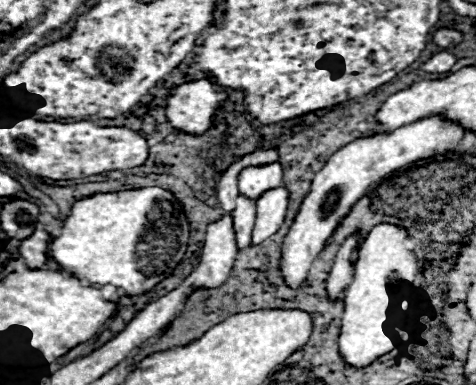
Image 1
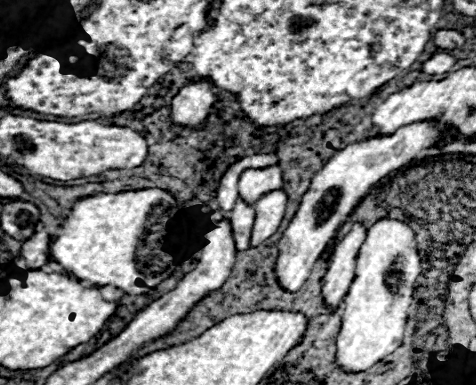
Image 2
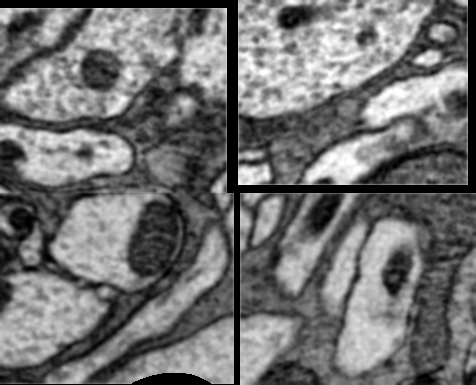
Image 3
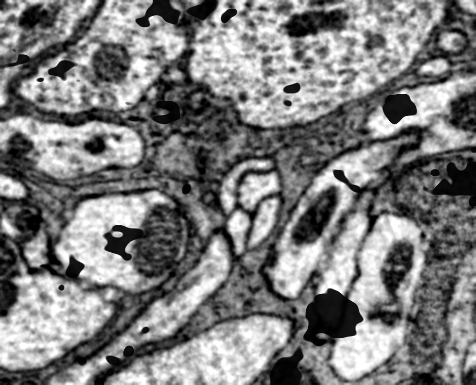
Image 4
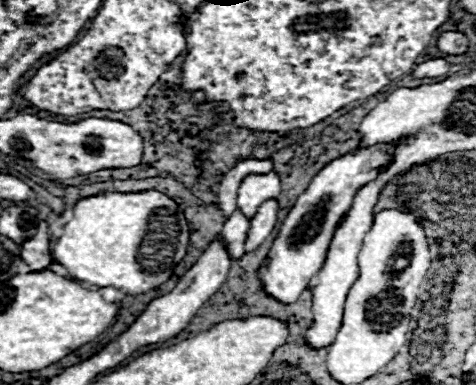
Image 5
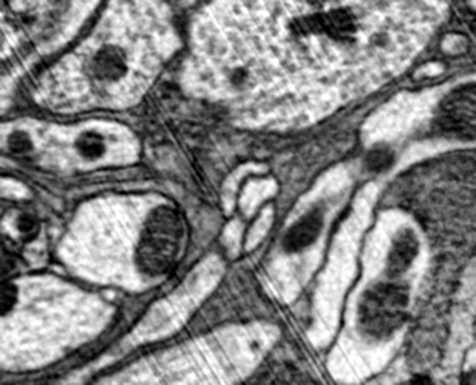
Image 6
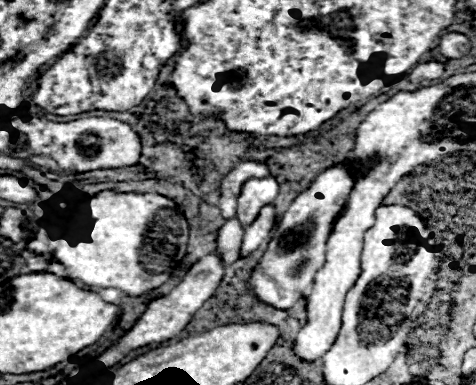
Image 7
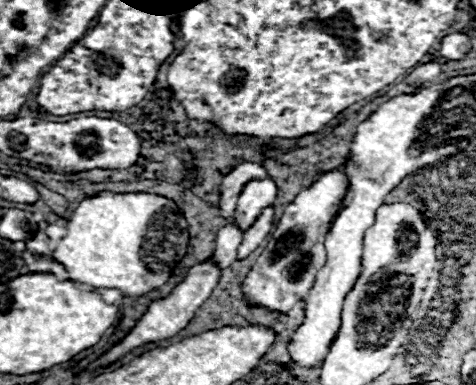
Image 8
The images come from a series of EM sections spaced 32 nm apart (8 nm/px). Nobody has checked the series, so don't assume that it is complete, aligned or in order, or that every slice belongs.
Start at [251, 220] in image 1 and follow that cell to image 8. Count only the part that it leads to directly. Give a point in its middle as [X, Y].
[228, 239]

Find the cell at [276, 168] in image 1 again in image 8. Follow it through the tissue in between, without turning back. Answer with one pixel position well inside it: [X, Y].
[258, 195]

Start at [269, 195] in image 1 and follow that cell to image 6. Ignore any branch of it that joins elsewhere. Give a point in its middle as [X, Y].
[259, 230]

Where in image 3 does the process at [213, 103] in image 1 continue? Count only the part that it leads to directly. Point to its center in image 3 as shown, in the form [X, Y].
[184, 108]

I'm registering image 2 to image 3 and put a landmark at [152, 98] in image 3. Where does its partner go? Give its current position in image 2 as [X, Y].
[163, 91]

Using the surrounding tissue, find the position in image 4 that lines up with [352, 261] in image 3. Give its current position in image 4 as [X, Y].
[351, 261]

